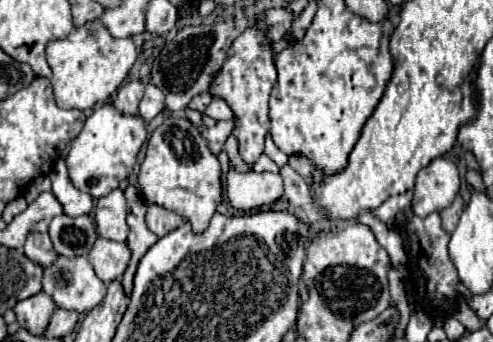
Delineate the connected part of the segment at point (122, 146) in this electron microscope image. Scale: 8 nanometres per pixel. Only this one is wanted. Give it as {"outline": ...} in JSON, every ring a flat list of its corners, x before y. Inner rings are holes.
{"outline":[[111,103,97,107,87,117,85,127,73,139,71,149,65,157,65,165,69,171,71,183,79,191,85,191,95,199,109,195,109,191,117,189,119,181,127,179,127,175,133,169,135,157,145,141,147,141,145,121,139,115,133,115,133,117,121,115]]}

